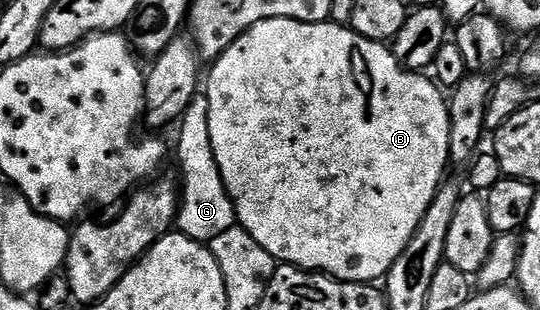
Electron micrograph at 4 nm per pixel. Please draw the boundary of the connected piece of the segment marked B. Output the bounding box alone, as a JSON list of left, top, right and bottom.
[205,18,451,284]

